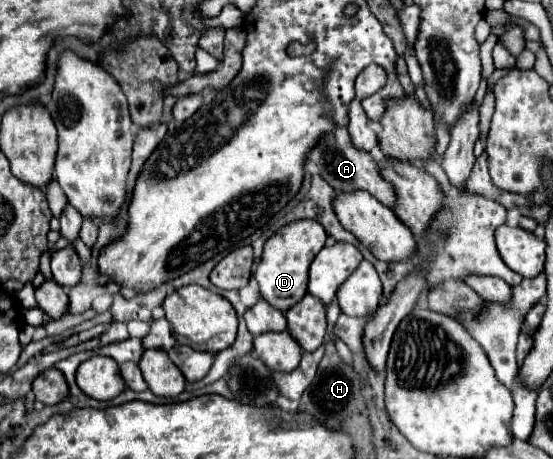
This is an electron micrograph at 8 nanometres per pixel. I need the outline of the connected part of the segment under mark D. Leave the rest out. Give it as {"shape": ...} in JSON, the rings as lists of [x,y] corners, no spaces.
{"shape":[[[316,220],[290,222],[290,224],[282,226],[274,236],[268,238],[254,276],[260,286],[262,298],[270,306],[286,312],[288,308],[292,308],[292,304],[302,300],[302,296],[306,294],[310,262],[324,248],[324,242],[326,242],[326,232]]]}

